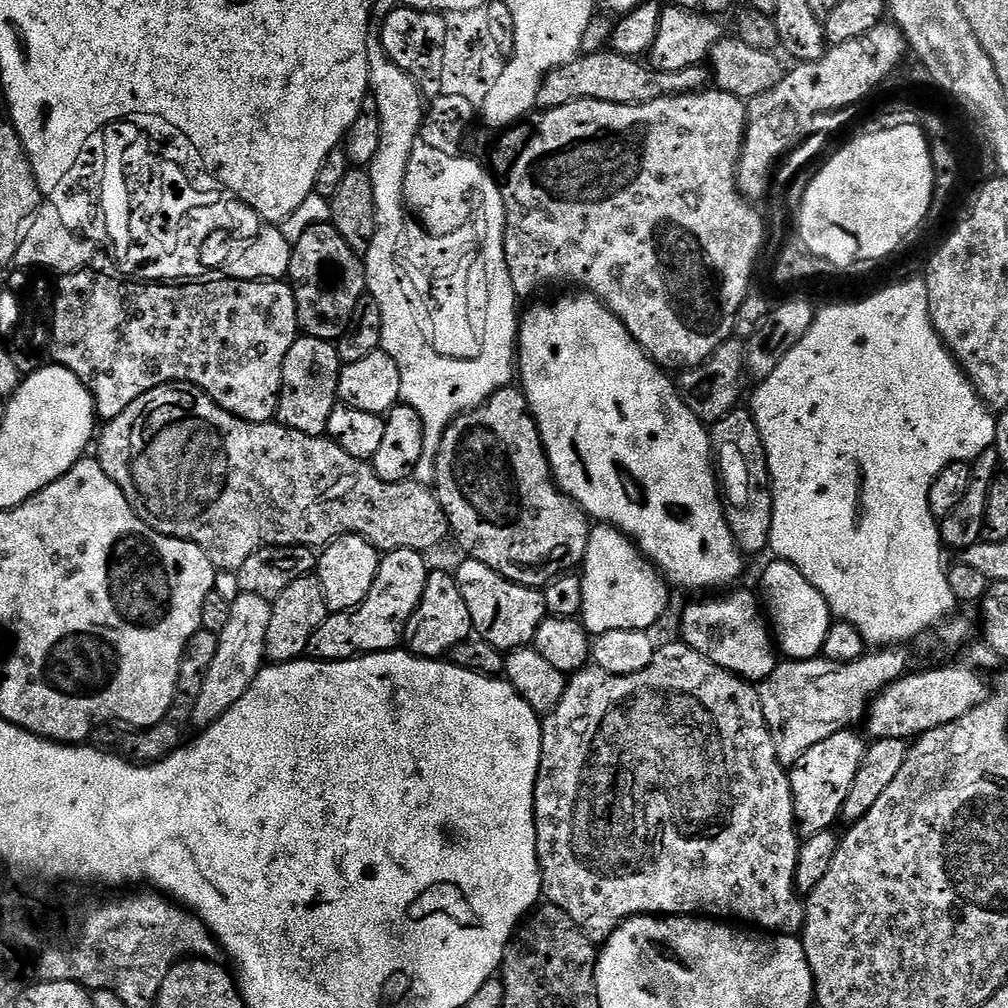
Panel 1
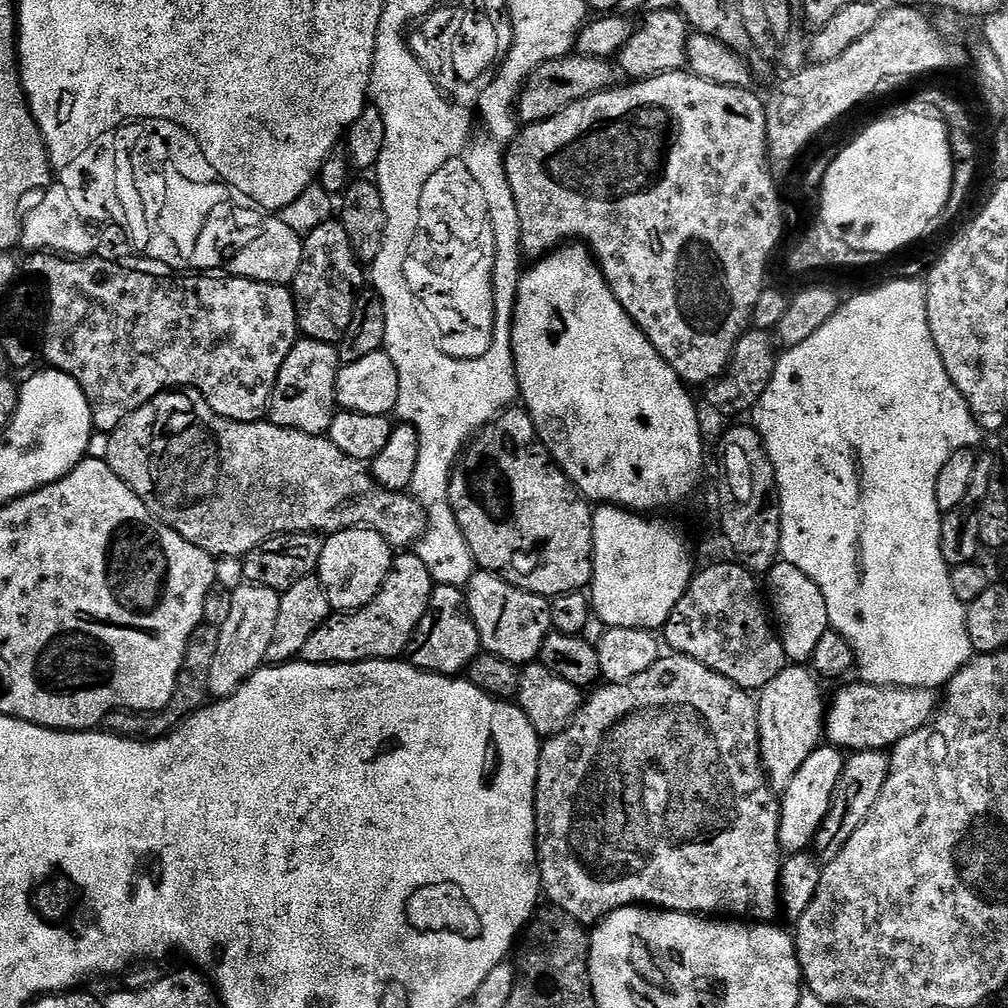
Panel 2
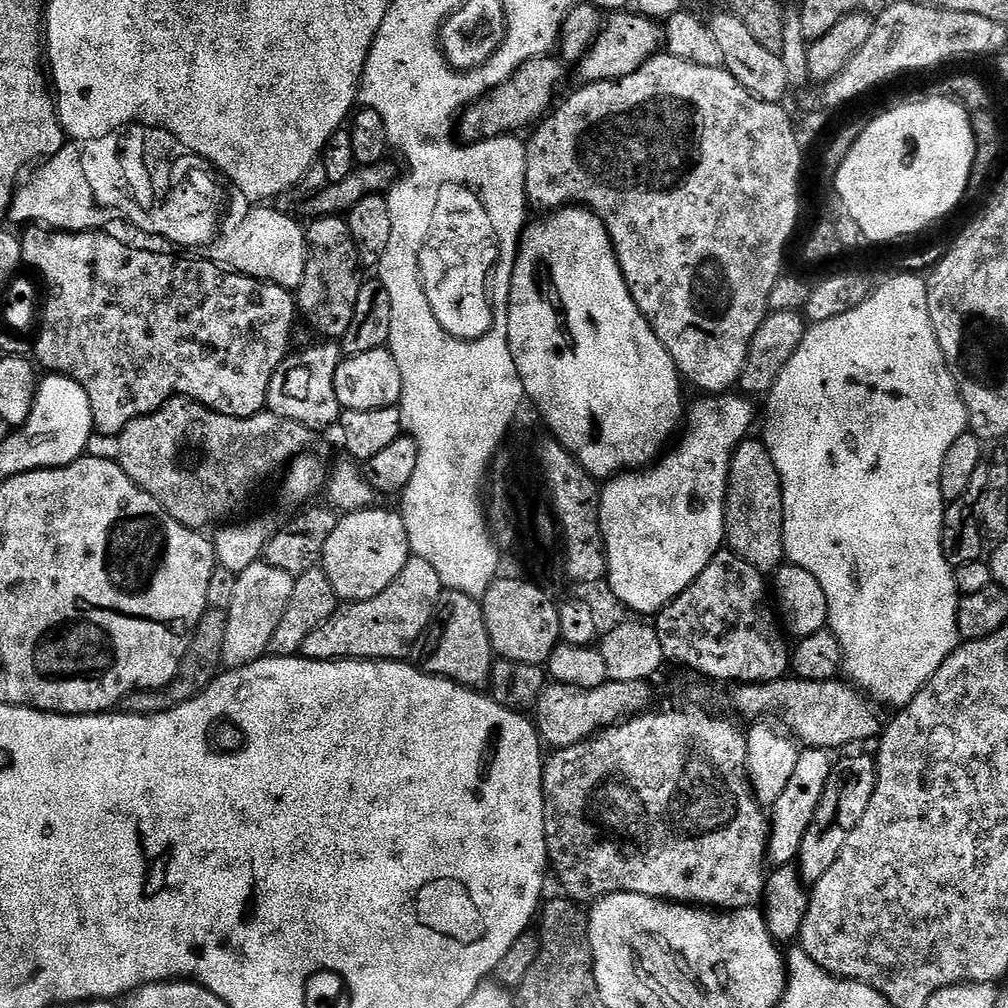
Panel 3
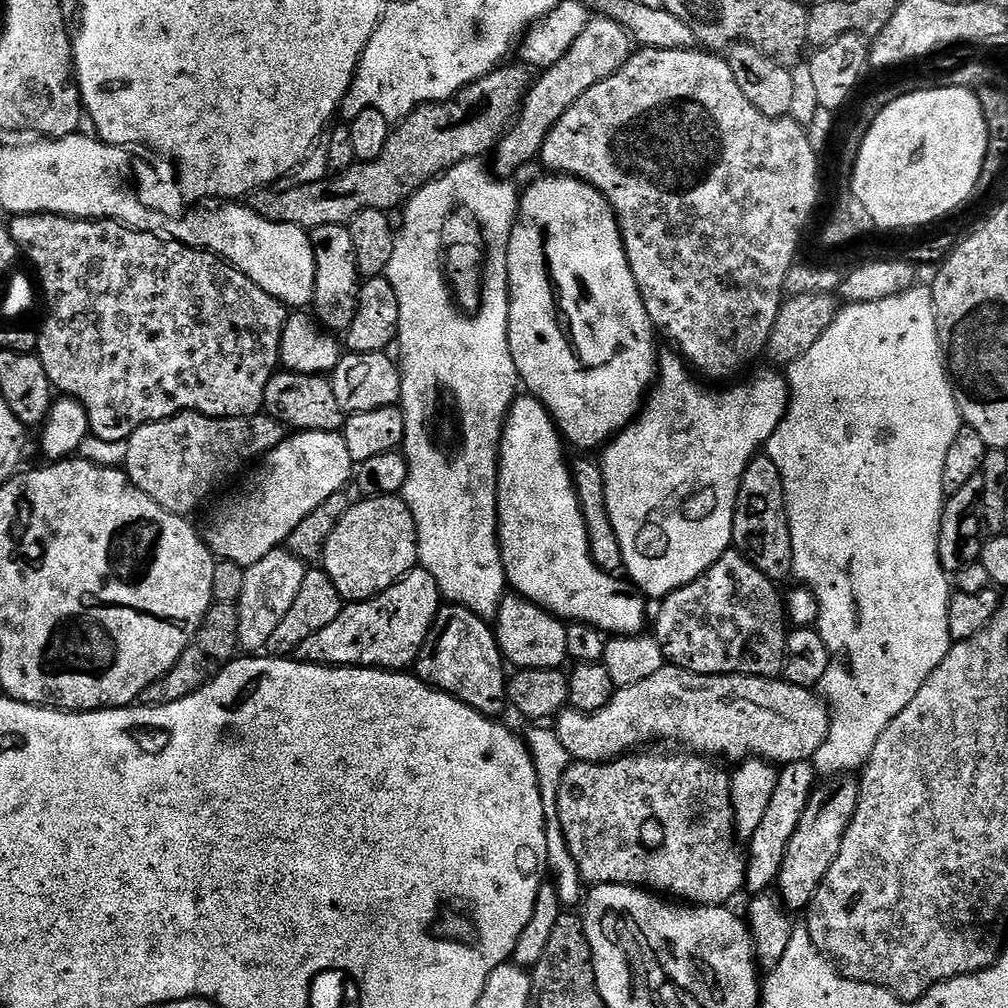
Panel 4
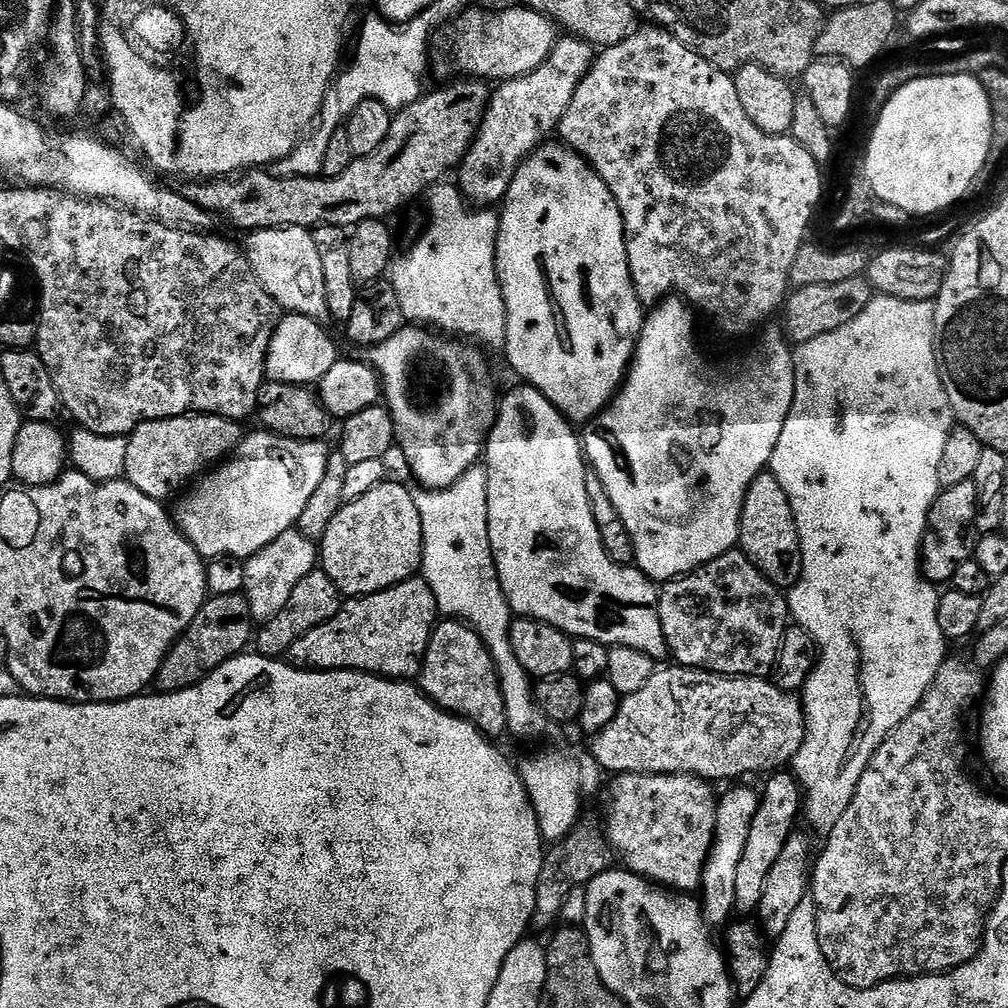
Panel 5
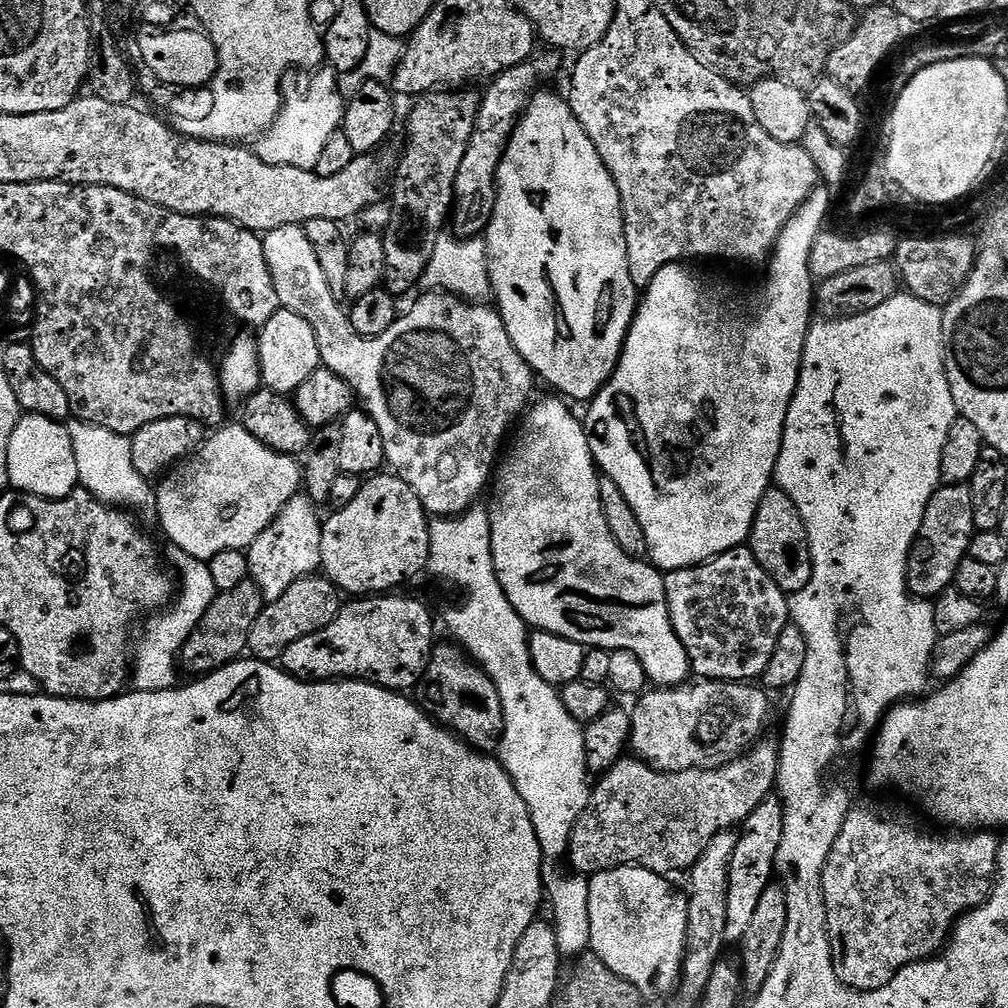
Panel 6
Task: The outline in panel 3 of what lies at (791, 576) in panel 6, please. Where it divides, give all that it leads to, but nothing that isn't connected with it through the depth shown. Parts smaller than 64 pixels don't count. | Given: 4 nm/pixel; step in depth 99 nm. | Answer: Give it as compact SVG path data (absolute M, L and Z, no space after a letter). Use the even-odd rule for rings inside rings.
M746 438L736 447L730 462L728 493L724 507L724 539L738 558L759 572L774 574L785 563L784 491L774 458L763 439Z

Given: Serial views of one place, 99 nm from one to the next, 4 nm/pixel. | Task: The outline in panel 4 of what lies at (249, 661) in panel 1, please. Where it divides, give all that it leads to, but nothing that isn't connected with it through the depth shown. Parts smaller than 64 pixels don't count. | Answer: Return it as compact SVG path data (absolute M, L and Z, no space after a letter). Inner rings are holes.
M283 547L276 548L266 558L247 565L244 573L246 582L242 585L242 598L238 605L238 638L245 653L256 654L267 649L274 629L286 618L306 571L305 561L299 560L293 552Z

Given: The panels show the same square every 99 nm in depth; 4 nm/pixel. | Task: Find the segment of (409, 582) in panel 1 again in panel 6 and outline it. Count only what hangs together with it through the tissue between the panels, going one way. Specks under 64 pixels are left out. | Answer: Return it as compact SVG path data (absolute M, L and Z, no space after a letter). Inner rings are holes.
M377 594L371 598L356 598L345 603L338 618L330 622L320 632L306 634L298 642L286 646L280 655L278 664L290 676L297 680L323 682L325 680L365 680L367 684L377 684L380 688L389 688L391 692L408 694L420 683L426 666L432 661L432 612L420 600L400 594Z

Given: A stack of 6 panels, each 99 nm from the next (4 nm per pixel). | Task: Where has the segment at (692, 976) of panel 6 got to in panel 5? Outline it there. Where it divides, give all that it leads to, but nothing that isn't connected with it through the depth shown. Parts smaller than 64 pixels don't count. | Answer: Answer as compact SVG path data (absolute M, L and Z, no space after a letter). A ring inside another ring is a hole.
M732 786L728 793L721 795L719 797L716 806L716 829L714 830L714 842L712 843L712 849L708 855L708 861L704 867L704 873L700 879L700 887L698 889L699 895L702 897L702 907L704 910L704 921L707 922L709 926L717 926L716 924L721 924L721 926L727 925L729 921L733 919L734 913L736 912L736 899L738 898L737 893L737 879L738 879L738 862L742 862L742 854L746 850L746 838L750 838L750 822L754 822L754 814L758 814L758 806L760 805L761 793L756 792L752 788L736 788L740 786Z

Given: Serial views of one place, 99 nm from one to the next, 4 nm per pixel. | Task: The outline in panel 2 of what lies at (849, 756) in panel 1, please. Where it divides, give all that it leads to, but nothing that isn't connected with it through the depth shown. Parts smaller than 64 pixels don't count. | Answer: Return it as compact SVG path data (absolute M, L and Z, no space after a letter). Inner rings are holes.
M835 746L818 747L786 786L780 796L780 847L785 853L803 852L815 841L842 778L845 759L845 753Z

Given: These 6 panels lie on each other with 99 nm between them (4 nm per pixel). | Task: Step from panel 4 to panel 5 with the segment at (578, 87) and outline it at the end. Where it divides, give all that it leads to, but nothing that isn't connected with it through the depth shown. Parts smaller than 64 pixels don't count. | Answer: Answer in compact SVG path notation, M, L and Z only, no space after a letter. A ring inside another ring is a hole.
M561 35L550 58L538 70L505 80L493 91L482 126L478 126L478 134L458 169L458 187L466 200L484 210L503 201L522 162L559 129L570 102L574 102L574 90L582 86L582 78L592 69L597 55L597 49L588 41Z

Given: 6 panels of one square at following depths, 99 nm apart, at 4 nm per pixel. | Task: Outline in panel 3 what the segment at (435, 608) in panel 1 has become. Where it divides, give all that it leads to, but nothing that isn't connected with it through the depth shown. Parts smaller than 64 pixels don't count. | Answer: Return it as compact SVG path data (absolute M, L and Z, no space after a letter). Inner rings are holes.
M447 590L441 592L440 601L432 615L432 622L420 638L418 656L419 652L419 667L429 672L431 676L453 680L463 688L483 689L490 678L494 663L490 634L486 630L483 603L470 594Z

